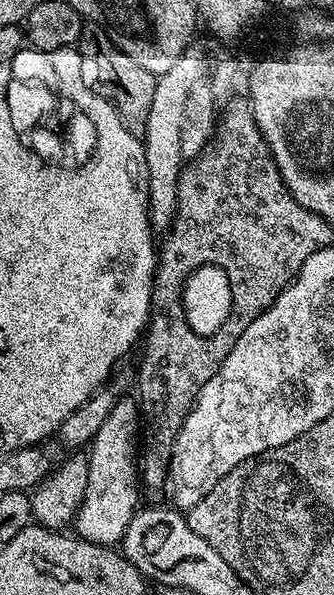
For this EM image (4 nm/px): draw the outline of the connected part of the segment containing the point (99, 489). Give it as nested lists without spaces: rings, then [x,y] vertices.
[[[128,440],[113,456],[108,448],[95,448],[88,452],[90,478],[86,478],[86,494],[82,498],[82,506],[76,512],[74,532],[82,540],[116,546],[123,541],[126,526],[141,503],[141,489],[138,487],[138,444],[137,441],[135,444]]]

